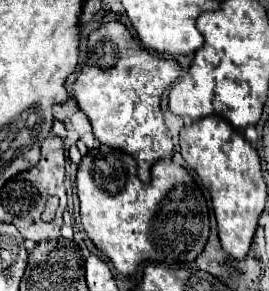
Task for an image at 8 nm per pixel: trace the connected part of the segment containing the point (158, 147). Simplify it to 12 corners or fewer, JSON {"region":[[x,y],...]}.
{"region":[[117,20],[73,84],[95,138],[149,182],[173,156],[159,104],[179,78]]}

